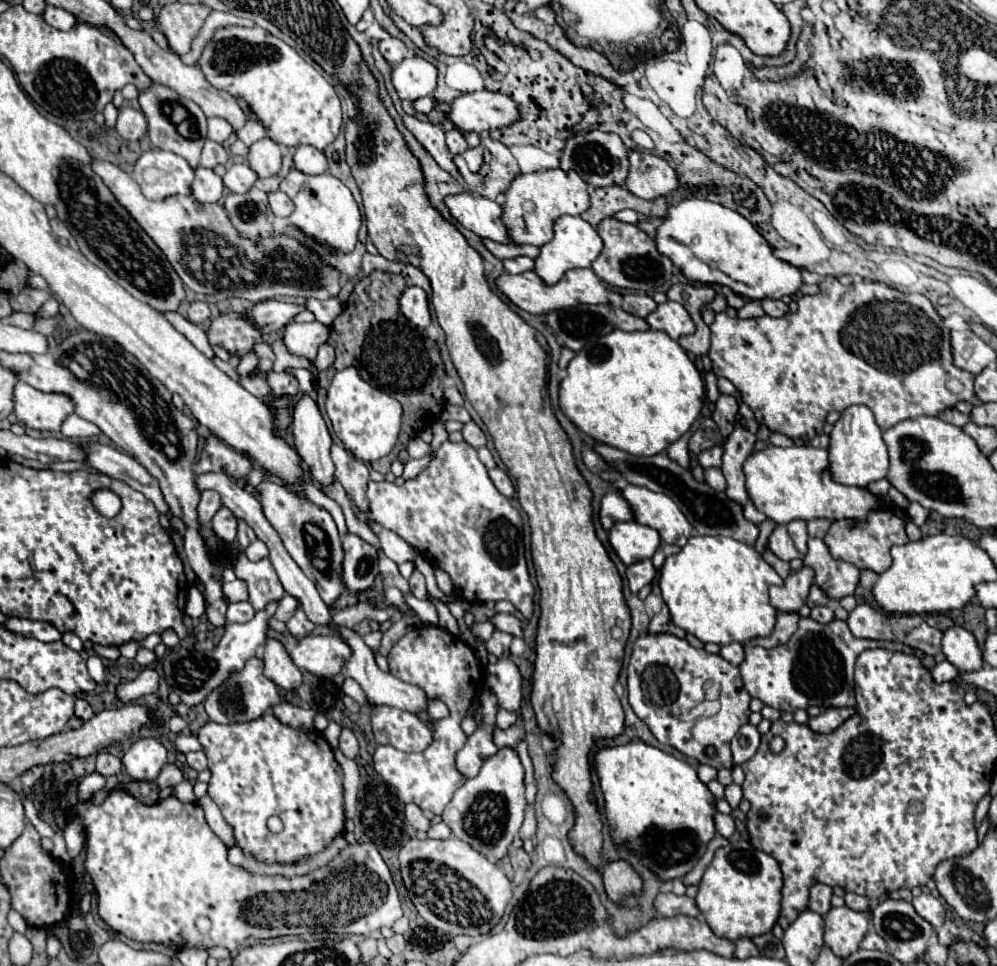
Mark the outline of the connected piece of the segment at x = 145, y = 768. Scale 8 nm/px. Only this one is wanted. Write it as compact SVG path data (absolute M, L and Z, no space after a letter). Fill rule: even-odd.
M140 738L122 756L122 764L132 780L156 780L166 764L166 748L154 738Z

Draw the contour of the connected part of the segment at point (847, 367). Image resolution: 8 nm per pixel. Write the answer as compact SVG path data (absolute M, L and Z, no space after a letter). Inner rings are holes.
M832 276L824 278L818 288L818 294L800 298L794 314L742 320L720 312L710 324L712 346L708 356L714 374L728 378L740 392L744 404L748 404L754 416L772 432L780 432L788 438L818 436L822 434L828 412L842 412L852 404L868 406L882 430L920 414L938 416L946 408L954 408L960 400L980 404L972 392L974 376L952 364L948 328L944 328L942 318L928 298L922 294L902 294L880 282L842 286Z

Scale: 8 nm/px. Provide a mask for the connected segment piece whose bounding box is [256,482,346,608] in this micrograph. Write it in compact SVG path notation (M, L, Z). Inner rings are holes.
M264 482L256 486L256 490L258 490L256 498L262 502L264 514L280 534L284 548L294 558L294 562L302 568L302 572L314 582L324 604L332 608L334 602L340 598L340 594L346 590L346 586L342 580L342 560L344 560L342 542L330 512L278 484Z

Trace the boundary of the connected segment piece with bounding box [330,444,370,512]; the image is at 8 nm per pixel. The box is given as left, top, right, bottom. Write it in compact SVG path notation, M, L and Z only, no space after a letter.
M332 444L332 460L336 464L336 478L344 486L346 494L350 496L352 504L356 506L358 512L368 512L368 496L366 496L366 486L370 482L368 468L352 458L342 446Z

